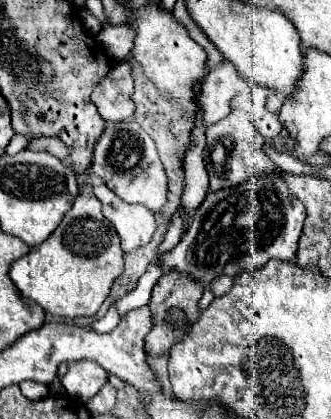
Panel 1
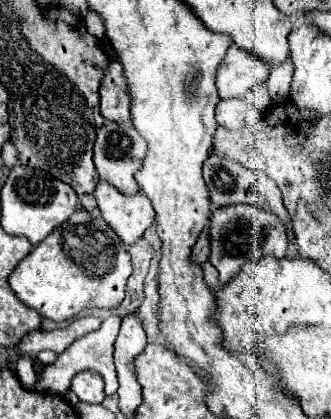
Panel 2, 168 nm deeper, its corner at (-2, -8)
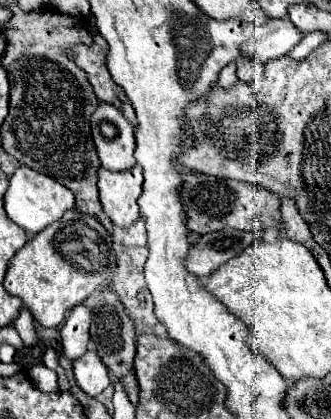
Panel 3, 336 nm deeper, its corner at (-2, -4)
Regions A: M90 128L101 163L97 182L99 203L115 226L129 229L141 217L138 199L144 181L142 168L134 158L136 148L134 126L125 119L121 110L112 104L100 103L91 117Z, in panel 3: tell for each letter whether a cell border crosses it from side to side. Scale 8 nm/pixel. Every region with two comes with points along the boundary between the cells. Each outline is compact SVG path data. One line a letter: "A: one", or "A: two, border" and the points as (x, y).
A: two, border (136, 163), (124, 171), (112, 171), (101, 167)

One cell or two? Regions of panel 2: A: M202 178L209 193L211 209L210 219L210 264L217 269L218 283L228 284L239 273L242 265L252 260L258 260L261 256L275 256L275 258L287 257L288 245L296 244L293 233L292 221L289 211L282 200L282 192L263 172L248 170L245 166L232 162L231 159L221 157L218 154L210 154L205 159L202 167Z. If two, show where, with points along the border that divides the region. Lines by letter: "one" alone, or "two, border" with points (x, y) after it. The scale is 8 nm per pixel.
A: two, border (213, 210), (237, 203), (268, 210), (284, 226), (288, 244)

